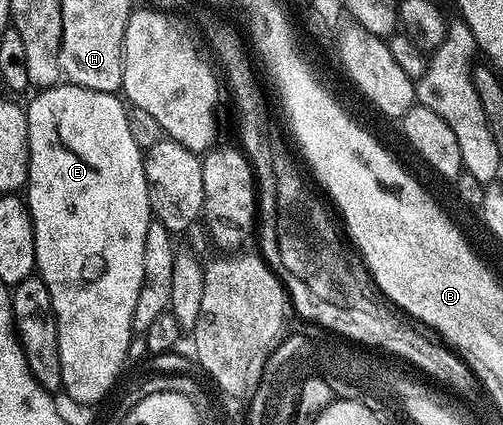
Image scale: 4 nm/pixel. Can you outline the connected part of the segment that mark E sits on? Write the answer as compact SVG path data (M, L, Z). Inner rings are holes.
M58 84L54 88L41 89L30 100L30 105L25 105L26 121L28 122L28 150L30 151L30 165L28 166L28 174L26 175L26 187L24 189L24 199L30 208L30 217L32 218L32 226L34 227L34 241L36 242L36 250L34 251L34 262L36 265L37 275L41 276L44 286L48 286L48 294L52 298L52 310L54 317L58 320L58 357L60 358L60 370L62 371L62 388L73 397L77 397L78 401L86 403L96 402L97 396L102 396L102 392L106 392L107 384L114 380L114 373L118 372L118 364L122 364L123 353L130 351L130 337L134 335L134 311L136 310L136 298L140 298L140 286L144 282L144 234L148 234L148 226L152 219L150 213L150 200L152 201L152 189L150 183L146 181L146 162L144 159L143 145L138 145L138 140L134 137L134 132L130 129L130 116L126 113L127 105L123 103L115 93L101 92L100 90L92 90L84 86L76 86L75 84Z

